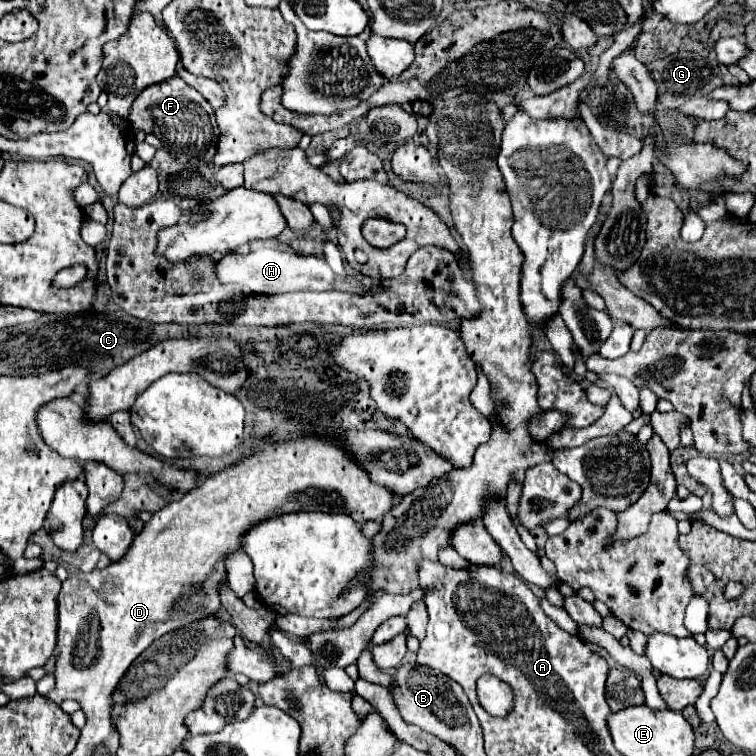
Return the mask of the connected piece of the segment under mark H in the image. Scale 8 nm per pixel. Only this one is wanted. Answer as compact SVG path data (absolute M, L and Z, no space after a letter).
M260 248L250 250L248 254L228 254L216 260L216 278L222 284L240 284L246 288L258 288L260 294L280 294L298 292L298 290L332 290L334 288L334 272L326 264L326 260L314 256L298 256L292 252Z

